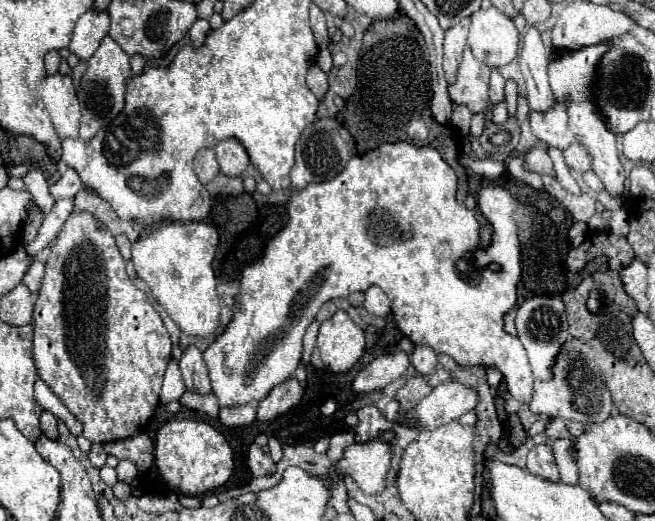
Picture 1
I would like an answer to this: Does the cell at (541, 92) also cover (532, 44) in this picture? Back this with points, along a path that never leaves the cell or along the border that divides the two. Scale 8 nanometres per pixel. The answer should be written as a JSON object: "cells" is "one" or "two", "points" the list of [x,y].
{"cells":"one","points":[[542,91]]}

